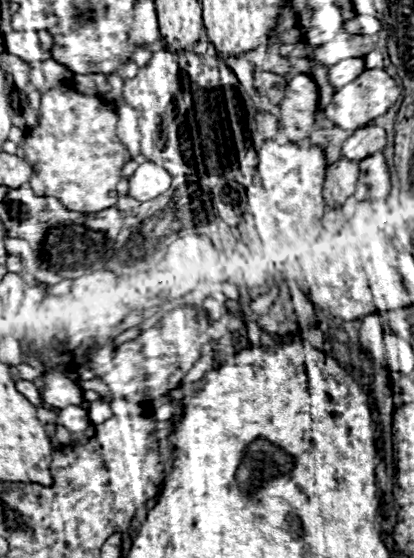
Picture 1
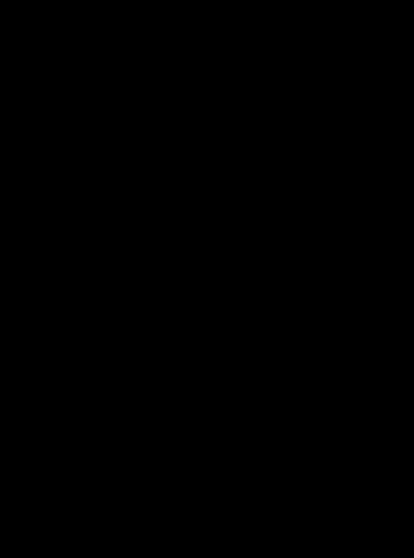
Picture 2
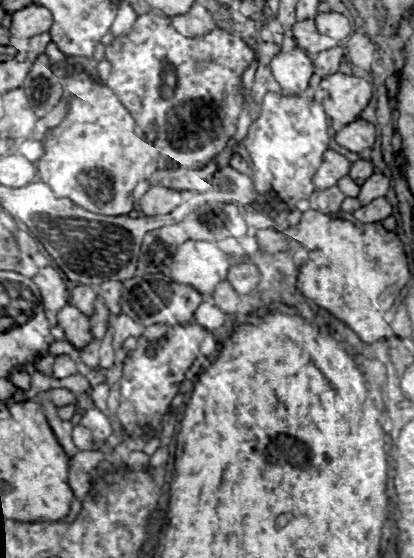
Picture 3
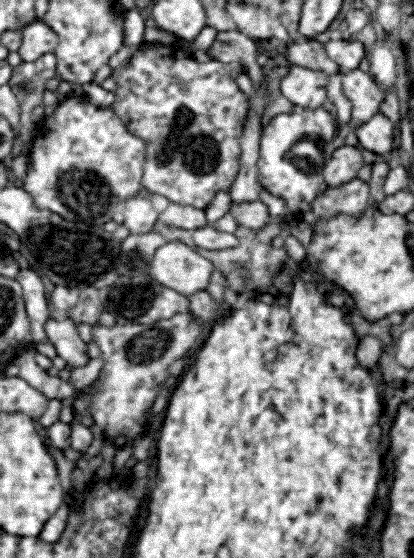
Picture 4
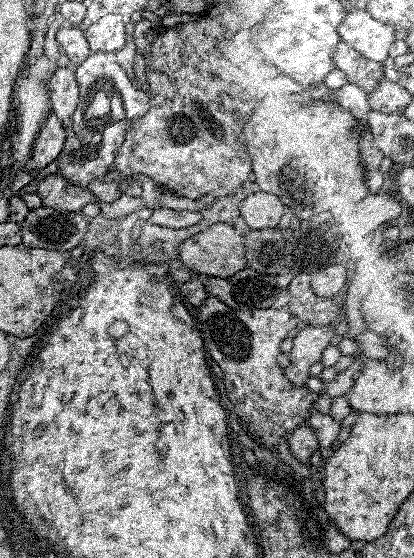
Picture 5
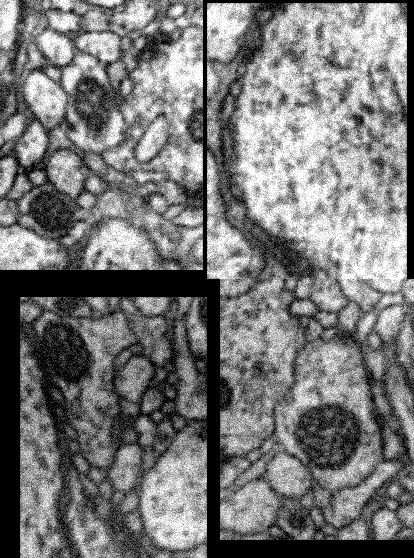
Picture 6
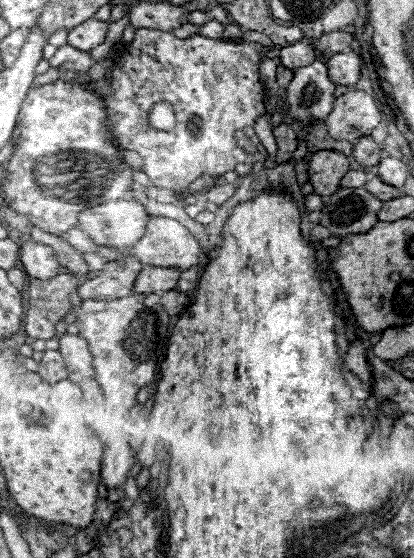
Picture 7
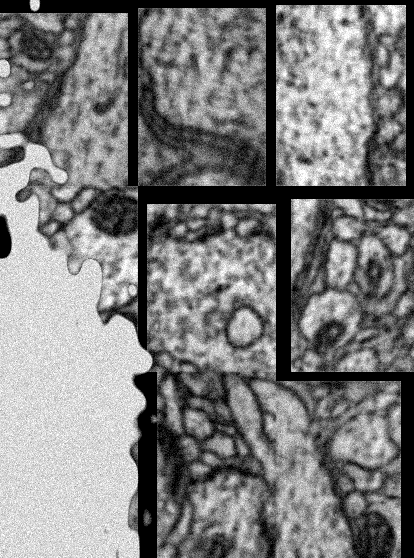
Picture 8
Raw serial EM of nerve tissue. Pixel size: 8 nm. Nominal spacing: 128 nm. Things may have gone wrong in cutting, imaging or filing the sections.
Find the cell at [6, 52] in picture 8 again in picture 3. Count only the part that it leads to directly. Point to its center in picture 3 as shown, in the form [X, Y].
[379, 209]

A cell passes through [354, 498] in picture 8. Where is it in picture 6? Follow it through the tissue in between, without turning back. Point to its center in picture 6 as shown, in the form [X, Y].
[25, 313]

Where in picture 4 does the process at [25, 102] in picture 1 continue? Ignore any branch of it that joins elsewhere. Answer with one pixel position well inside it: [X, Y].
[28, 79]

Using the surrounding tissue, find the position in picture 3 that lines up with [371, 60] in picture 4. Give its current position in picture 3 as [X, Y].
[353, 64]

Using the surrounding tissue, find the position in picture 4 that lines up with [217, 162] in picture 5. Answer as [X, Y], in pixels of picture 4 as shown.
[172, 179]

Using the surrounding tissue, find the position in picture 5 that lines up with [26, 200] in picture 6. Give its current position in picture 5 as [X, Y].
[18, 224]

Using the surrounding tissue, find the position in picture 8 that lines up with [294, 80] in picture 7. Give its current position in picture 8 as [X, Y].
[394, 269]

